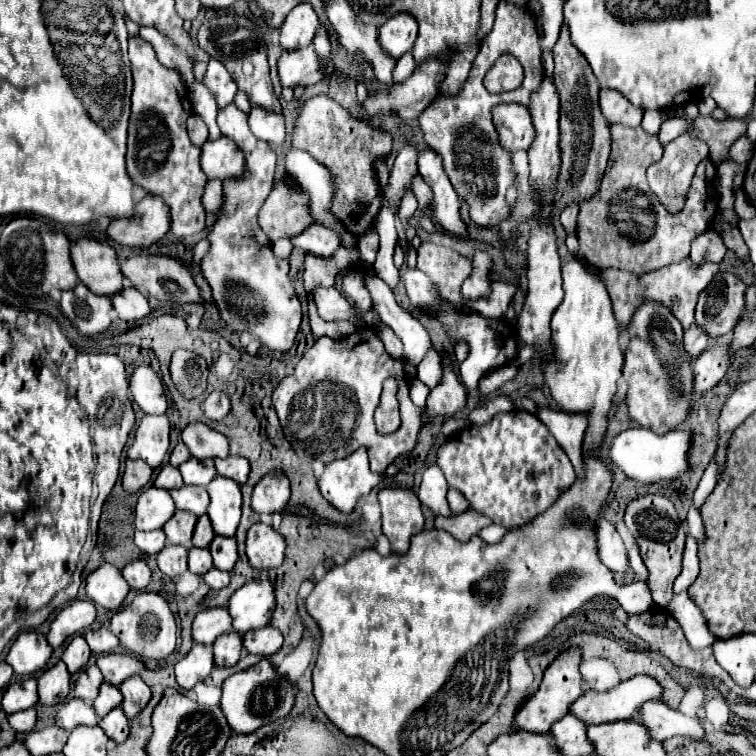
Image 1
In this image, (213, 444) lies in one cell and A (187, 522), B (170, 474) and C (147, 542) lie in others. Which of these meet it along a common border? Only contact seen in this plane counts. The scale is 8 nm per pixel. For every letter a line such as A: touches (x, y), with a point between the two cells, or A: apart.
A: apart
B: apart
C: apart

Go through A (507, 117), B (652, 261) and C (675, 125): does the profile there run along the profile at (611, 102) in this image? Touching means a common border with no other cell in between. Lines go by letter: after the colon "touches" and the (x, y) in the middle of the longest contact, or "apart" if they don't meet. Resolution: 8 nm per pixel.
A: apart
B: touches (625, 125)
C: apart

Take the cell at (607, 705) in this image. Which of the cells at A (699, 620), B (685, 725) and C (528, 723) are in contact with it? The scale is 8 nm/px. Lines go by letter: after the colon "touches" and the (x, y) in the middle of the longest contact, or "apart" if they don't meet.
A: apart
B: touches (642, 704)
C: touches (574, 701)

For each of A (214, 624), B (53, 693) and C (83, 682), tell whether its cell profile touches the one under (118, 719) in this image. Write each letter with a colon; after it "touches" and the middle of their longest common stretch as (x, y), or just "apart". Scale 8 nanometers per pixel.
A: apart
B: apart
C: apart

